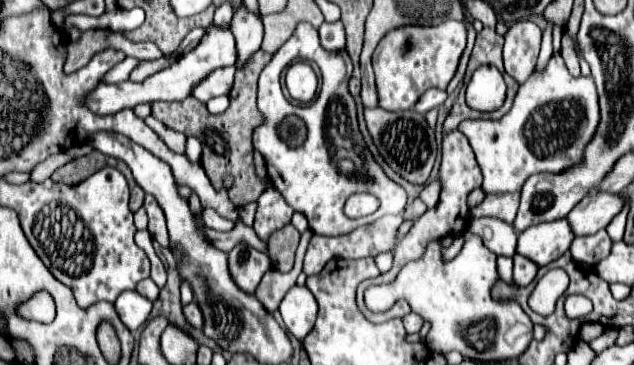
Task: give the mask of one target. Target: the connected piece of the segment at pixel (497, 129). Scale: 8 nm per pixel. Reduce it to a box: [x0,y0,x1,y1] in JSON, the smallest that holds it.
[460,47,598,193]

